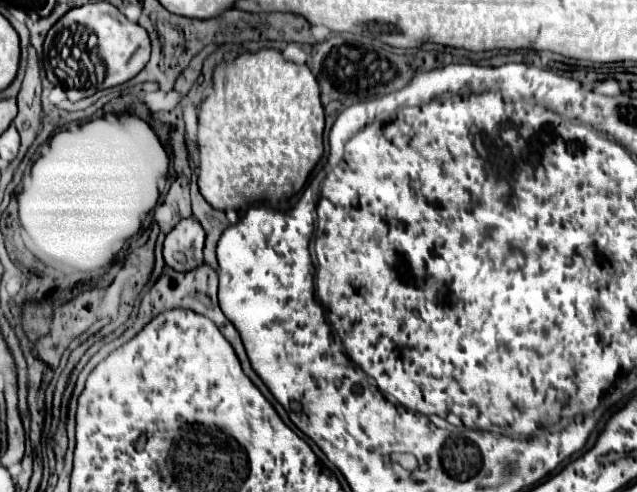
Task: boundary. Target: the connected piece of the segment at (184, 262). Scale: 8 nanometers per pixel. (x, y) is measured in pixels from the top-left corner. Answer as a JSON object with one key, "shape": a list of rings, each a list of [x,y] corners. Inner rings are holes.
{"shape":[[[195,217],[181,219],[163,243],[165,263],[177,271],[189,271],[203,263],[205,231]]]}

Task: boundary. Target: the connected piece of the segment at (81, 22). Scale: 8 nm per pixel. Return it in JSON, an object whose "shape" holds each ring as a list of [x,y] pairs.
{"shape":[[[95,1],[67,11],[47,33],[43,59],[47,79],[61,85],[69,101],[81,101],[97,91],[121,85],[133,79],[149,61],[151,43],[147,31],[131,23],[117,7],[107,1]]]}

